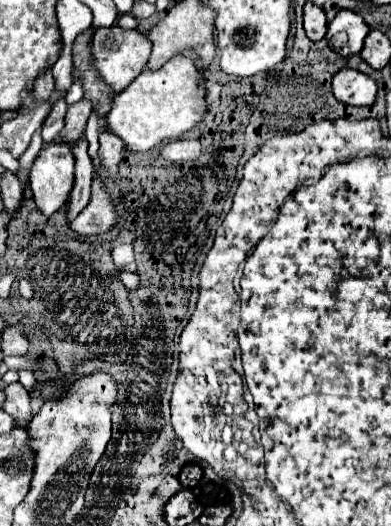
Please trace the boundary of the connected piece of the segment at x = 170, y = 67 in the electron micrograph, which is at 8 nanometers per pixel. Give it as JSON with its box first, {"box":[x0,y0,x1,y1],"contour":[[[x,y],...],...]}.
{"box":[107,53,207,153],"contour":[[[181,53],[173,55],[163,67],[159,67],[155,71],[145,67],[141,71],[141,75],[133,81],[133,85],[129,85],[129,89],[123,89],[115,97],[113,109],[109,111],[109,119],[107,119],[107,129],[117,133],[133,153],[143,153],[143,151],[153,149],[157,143],[179,139],[183,133],[193,129],[207,115],[207,87],[205,87],[205,83],[207,83],[207,79],[199,71],[195,61]]]}

